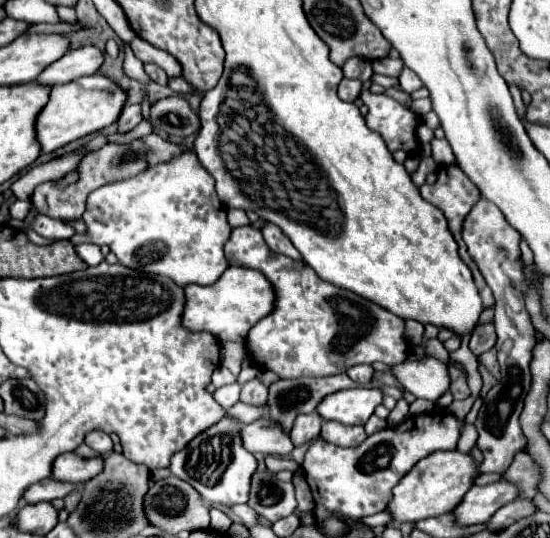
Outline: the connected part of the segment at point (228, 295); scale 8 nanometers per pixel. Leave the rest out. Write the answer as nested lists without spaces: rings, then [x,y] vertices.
[[[227,267],[225,273],[213,283],[213,285],[185,285],[185,311],[183,311],[183,327],[191,331],[209,331],[215,337],[225,341],[237,341],[245,343],[249,329],[263,317],[267,317],[275,309],[275,289],[267,281],[267,277],[261,271],[249,269],[249,267]]]

